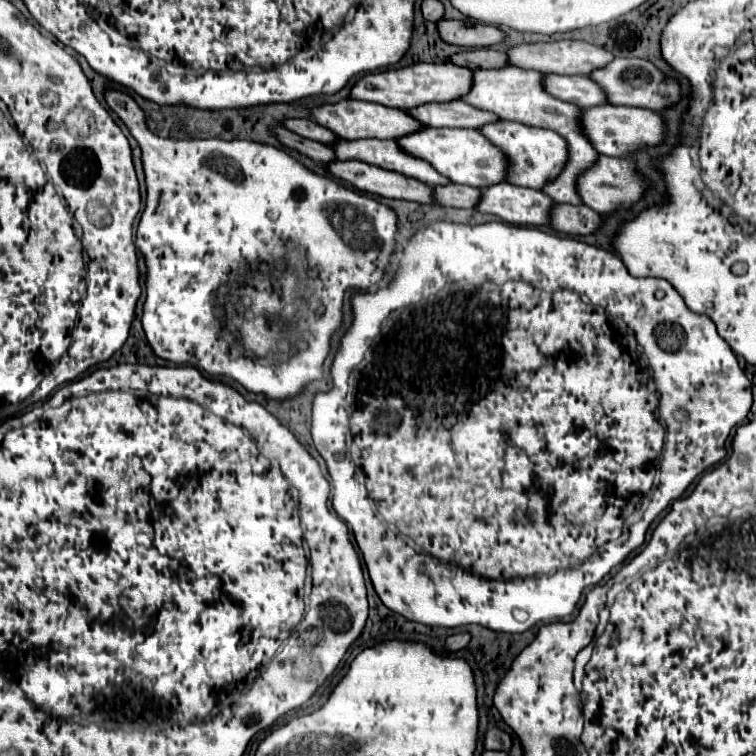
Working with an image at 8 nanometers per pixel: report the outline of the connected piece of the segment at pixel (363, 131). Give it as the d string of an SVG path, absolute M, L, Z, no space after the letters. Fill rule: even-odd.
M341 100L337 104L317 106L317 108L311 110L311 120L317 122L319 126L323 126L323 128L329 128L339 138L347 138L347 140L359 140L359 138L395 140L399 136L411 134L411 132L421 128L411 116L407 116L405 110L395 110L395 108L387 108L387 106L381 106L381 104L357 102L357 100Z

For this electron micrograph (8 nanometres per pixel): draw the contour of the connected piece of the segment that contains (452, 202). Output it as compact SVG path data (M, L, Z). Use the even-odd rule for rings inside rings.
M463 184L435 186L435 204L453 208L473 208L479 200L479 188L467 188Z

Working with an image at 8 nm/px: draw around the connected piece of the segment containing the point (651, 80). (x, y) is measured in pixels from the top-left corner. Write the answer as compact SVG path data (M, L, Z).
M615 58L607 68L597 68L593 74L587 74L589 80L595 80L603 88L607 102L613 106L639 106L649 110L661 110L681 98L679 82L663 76L651 62L641 58Z

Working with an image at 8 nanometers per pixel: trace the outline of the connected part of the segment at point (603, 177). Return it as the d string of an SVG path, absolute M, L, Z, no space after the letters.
M599 156L599 160L595 160L595 164L591 168L587 168L587 172L583 172L583 176L579 176L579 198L585 206L593 208L595 212L603 214L603 212L611 212L619 206L631 206L635 200L641 198L643 194L643 180L635 174L635 168L631 162L623 160L623 158L611 158L611 156Z

